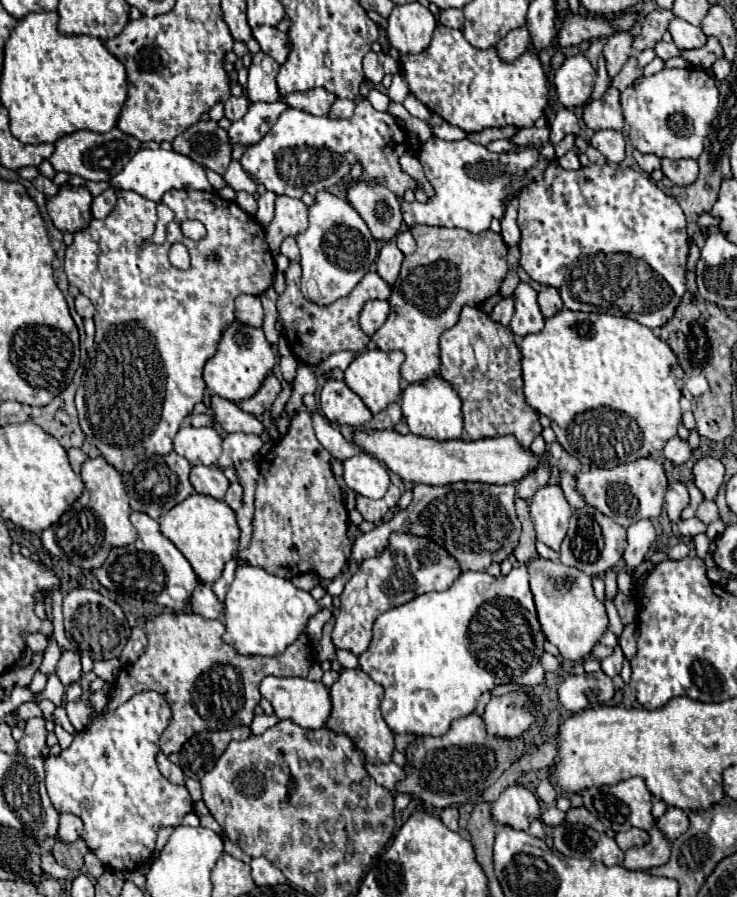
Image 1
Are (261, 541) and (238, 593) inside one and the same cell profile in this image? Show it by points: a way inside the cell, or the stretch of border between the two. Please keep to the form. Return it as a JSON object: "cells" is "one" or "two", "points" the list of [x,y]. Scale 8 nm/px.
{"cells":"two","points":[[244,563],[256,567],[261,567],[262,569],[264,569],[264,571],[267,571],[272,575],[277,575],[278,577],[292,580]]}

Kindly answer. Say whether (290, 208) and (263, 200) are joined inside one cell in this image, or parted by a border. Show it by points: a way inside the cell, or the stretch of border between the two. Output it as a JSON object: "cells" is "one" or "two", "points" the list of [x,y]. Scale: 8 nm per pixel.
{"cells":"two","points":[[264,227],[270,226],[270,223],[272,222],[274,214],[273,208],[275,204],[275,198],[277,198],[277,196]]}

